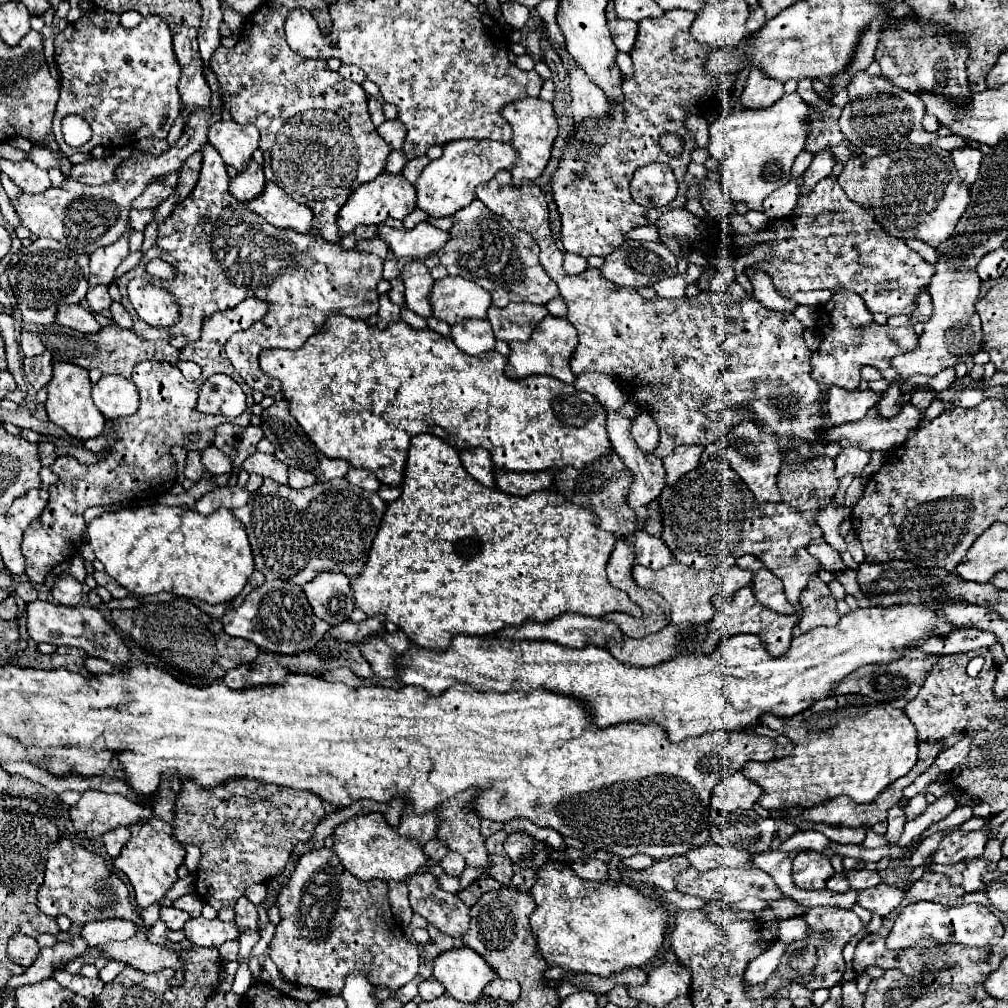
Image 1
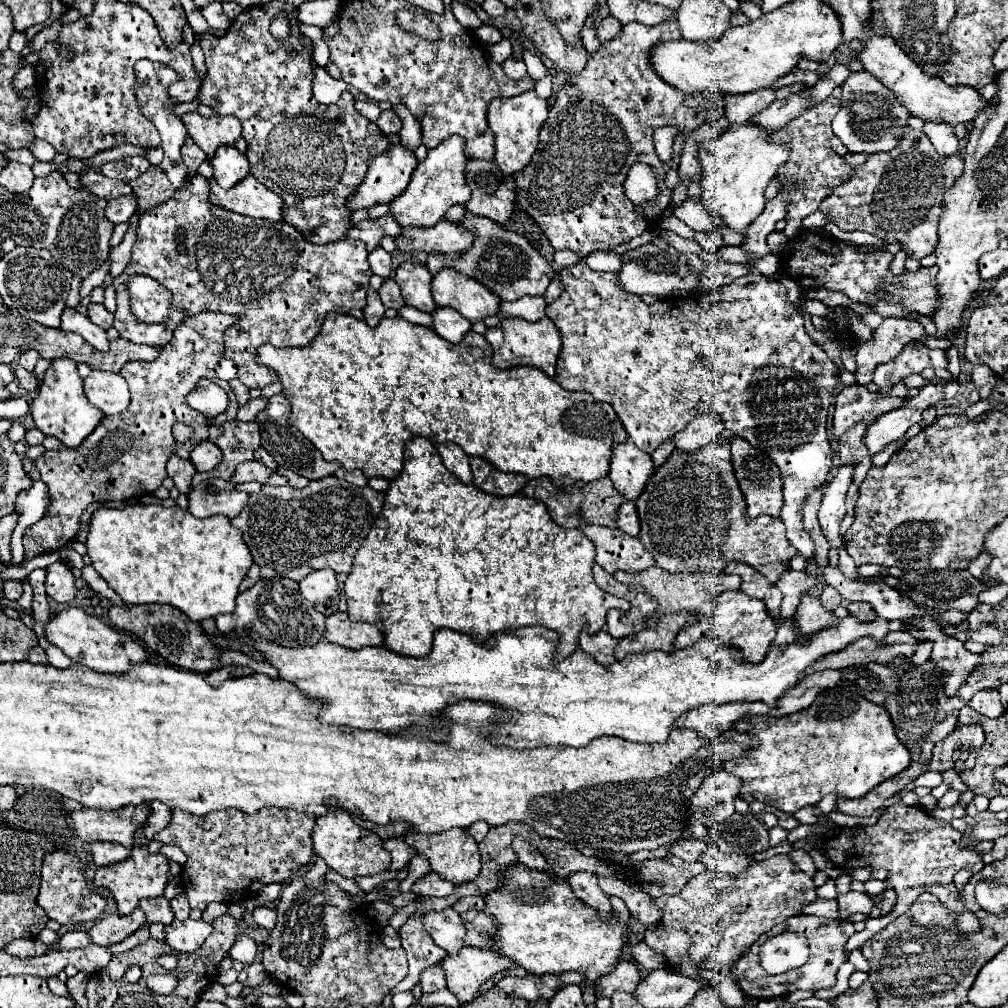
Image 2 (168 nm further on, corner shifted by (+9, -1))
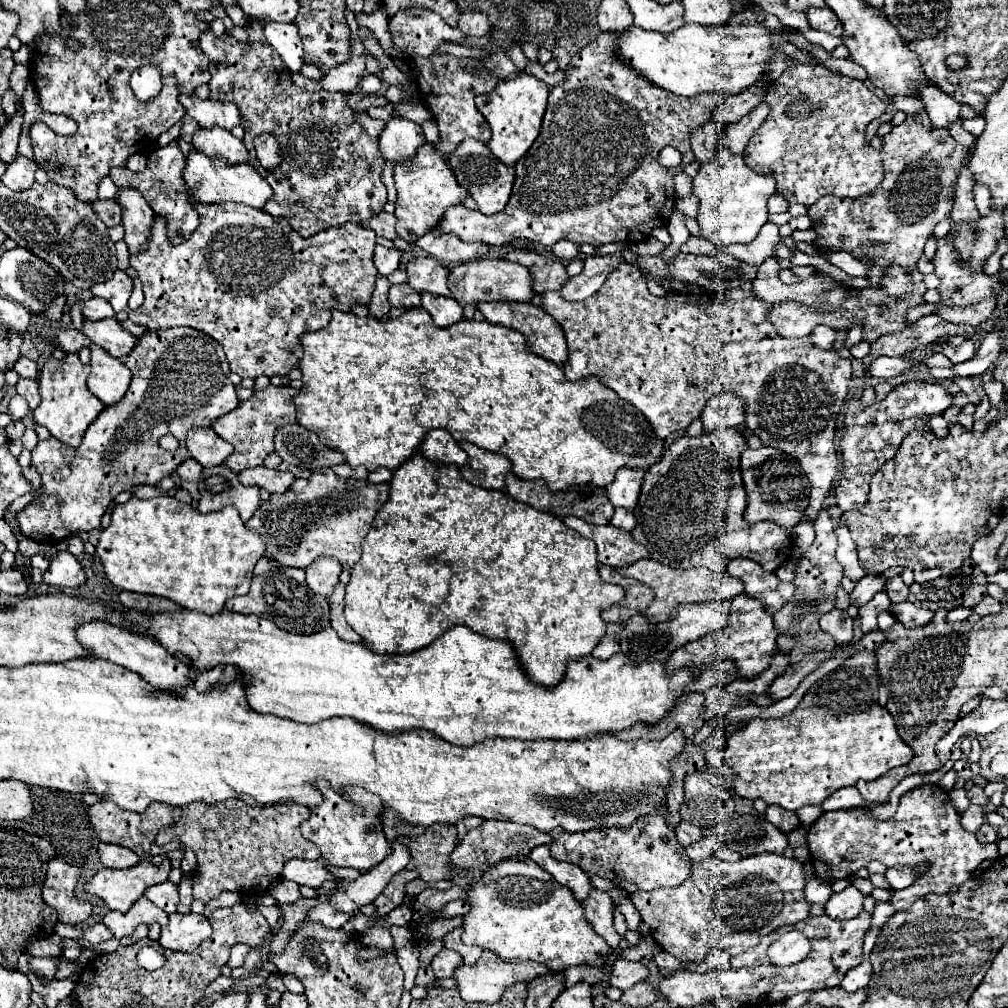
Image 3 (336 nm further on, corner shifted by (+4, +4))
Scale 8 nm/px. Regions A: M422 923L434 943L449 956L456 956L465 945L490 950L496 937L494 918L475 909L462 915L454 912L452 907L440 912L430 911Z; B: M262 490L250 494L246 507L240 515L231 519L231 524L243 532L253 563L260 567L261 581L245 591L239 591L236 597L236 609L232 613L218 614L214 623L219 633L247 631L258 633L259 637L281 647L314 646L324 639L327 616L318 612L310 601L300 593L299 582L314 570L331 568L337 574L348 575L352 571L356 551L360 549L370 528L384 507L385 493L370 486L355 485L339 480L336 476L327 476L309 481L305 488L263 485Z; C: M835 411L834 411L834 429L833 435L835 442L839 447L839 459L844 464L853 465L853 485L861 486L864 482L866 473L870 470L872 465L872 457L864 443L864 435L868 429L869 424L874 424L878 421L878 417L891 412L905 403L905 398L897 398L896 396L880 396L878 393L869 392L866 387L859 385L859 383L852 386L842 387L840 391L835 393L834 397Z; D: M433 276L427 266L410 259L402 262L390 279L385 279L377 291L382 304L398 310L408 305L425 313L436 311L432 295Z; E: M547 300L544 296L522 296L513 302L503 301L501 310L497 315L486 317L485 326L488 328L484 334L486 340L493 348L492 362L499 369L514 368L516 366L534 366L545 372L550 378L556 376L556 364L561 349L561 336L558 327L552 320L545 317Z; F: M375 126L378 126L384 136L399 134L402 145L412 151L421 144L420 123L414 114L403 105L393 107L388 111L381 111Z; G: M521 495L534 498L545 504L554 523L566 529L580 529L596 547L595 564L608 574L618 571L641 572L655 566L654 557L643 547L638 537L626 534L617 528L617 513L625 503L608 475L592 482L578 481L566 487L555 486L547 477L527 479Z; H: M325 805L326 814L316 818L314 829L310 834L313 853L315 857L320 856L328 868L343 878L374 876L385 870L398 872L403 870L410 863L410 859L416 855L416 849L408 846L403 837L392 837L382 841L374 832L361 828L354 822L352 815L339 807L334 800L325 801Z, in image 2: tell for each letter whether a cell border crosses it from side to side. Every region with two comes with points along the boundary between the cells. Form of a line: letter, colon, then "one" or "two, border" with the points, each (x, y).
A: two, border (461, 915), (460, 919), (464, 929), (465, 944)
B: two, border (261, 579), (281, 576), (293, 579), (298, 583)
C: two, border (867, 426), (863, 421), (854, 423), (836, 442)
D: two, border (392, 276), (399, 290), (405, 304)
E: two, border (544, 317), (536, 321), (528, 321), (522, 317), (509, 316), (488, 328)
F: two, border (393, 109), (393, 112), (402, 122), (398, 133)
G: two, border (579, 528), (583, 523), (596, 523), (616, 528)
H: two, border (383, 841), (382, 846), (390, 856), (388, 869)

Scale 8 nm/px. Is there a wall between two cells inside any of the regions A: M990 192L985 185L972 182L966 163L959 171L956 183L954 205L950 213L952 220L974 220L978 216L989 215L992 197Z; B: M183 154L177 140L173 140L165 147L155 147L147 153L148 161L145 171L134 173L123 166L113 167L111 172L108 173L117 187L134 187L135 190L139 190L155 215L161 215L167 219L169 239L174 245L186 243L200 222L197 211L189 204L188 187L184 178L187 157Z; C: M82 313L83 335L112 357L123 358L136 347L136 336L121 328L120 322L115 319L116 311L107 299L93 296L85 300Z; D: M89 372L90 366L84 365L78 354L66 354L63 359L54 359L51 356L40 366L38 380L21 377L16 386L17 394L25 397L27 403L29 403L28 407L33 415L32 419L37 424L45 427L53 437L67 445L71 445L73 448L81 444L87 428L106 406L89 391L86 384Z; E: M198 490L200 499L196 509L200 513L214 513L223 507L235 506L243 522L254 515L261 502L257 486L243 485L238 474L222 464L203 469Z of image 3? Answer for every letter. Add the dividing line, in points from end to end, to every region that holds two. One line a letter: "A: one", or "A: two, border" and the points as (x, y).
A: two, border (974, 183), (972, 185), (972, 199), (980, 215)
B: one
C: two, border (84, 318), (91, 320), (108, 317), (114, 318)
D: two, border (38, 380), (37, 386), (40, 401), (32, 412)
E: one

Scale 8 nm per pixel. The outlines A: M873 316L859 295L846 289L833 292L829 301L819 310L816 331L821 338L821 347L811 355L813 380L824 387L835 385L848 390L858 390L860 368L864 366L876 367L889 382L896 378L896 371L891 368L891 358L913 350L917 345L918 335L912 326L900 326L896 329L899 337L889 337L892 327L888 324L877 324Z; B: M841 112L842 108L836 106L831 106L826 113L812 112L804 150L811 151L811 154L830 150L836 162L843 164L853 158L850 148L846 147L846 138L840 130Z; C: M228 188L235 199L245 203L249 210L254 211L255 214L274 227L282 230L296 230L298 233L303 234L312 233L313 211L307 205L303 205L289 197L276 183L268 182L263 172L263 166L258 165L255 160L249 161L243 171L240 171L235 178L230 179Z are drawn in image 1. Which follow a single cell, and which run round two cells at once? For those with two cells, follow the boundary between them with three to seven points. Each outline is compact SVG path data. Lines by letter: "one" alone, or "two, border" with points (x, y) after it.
A: one
B: one
C: two, border (267, 181), (260, 195), (249, 199), (245, 203)

